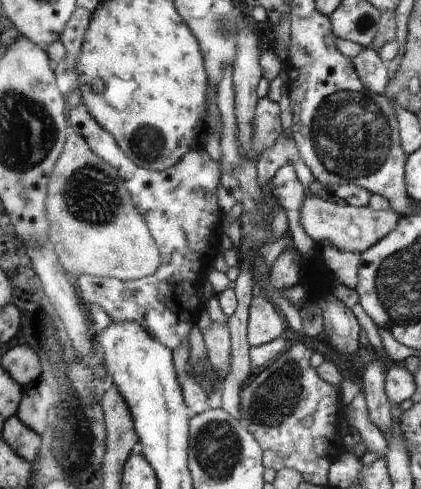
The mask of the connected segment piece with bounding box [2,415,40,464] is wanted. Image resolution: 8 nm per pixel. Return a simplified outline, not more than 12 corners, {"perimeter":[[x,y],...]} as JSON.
{"perimeter":[[16,415],[2,438],[18,456],[36,463],[40,438]]}

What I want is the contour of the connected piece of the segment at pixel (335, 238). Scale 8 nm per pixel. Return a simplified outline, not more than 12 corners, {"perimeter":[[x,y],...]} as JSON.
{"perimeter":[[311,195],[300,226],[317,245],[360,254],[401,216]]}

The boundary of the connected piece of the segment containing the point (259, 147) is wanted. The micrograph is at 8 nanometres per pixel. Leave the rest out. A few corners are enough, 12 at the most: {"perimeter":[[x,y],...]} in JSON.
{"perimeter":[[259,98],[254,119],[253,147],[257,160],[274,146],[283,126],[279,104]]}

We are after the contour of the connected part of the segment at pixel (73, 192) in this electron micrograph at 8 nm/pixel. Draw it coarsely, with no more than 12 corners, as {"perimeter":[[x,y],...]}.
{"perimeter":[[76,131],[50,176],[65,274],[154,277],[160,252],[117,168]]}

